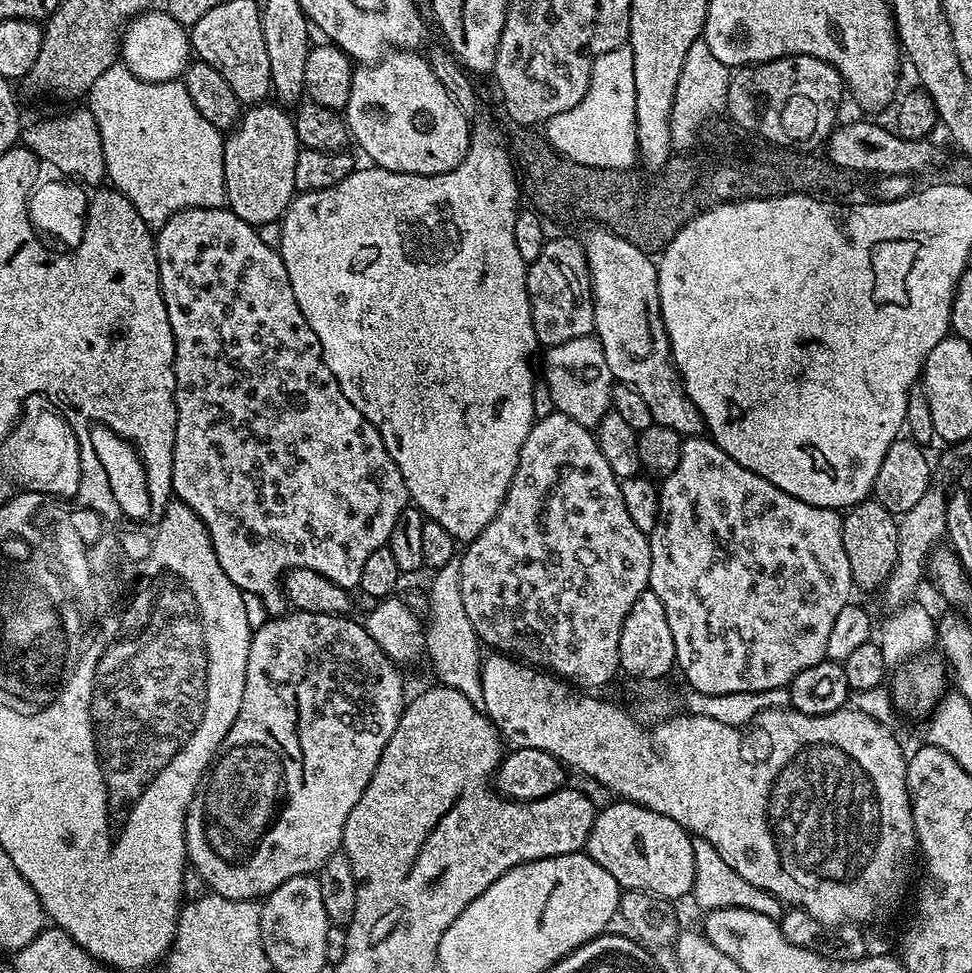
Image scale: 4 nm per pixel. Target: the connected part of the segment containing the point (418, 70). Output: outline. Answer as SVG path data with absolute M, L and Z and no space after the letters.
M392 50L385 54L374 64L366 64L357 67L352 74L352 85L350 86L350 102L346 109L346 119L348 131L353 141L360 143L360 148L369 156L371 163L377 168L385 168L391 172L401 172L402 174L422 174L423 176L433 176L434 174L446 174L454 170L466 158L468 149L468 137L470 135L470 120L463 116L462 111L451 100L450 94L446 92L446 87L442 86L438 78L434 76L433 70L428 65L427 59L423 55L412 50Z

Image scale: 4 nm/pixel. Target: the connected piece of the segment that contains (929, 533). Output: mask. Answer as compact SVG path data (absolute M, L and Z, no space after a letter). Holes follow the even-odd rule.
M930 486L926 494L911 510L906 510L898 520L898 558L894 562L894 570L884 584L882 595L889 604L889 609L895 610L911 601L916 587L926 576L928 558L933 549L941 543L946 530L946 502L948 501L945 489ZM940 540L940 541L939 541Z

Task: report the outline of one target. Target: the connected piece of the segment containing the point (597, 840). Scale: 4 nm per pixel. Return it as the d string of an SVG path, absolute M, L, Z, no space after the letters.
M623 798L615 801L617 804L608 804L601 807L594 818L594 826L590 830L590 838L586 845L586 854L610 878L618 881L621 889L634 892L650 892L654 896L660 896L663 900L679 901L679 896L688 896L692 885L696 882L694 870L694 846L693 837L674 818L666 818L654 810L645 808L643 804L633 804Z

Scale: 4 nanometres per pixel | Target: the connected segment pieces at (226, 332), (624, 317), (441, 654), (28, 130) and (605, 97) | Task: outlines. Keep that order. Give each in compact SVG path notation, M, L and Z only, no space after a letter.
M227 206L182 210L158 229L154 239L160 289L166 302L166 314L170 318L170 330L174 330L176 343L176 433L172 483L175 499L190 506L190 510L194 510L194 514L198 514L198 518L204 520L212 539L214 554L218 554L218 566L226 570L226 578L230 578L230 582L234 582L234 586L238 586L241 592L249 592L258 597L269 617L285 615L289 607L282 581L284 573L289 572L291 568L314 570L330 578L330 582L338 586L349 590L359 589L362 566L366 558L370 558L374 550L387 545L394 530L394 522L398 522L398 514L402 514L402 510L409 507L406 482L402 482L402 474L394 458L390 458L379 430L360 413L354 402L350 402L350 398L346 398L346 394L342 394L334 374L330 374L330 366L326 366L324 361L318 334L310 330L310 322L306 322L298 306L298 298L294 298L294 290L290 290L290 278L286 274L286 266L279 251L266 246L261 241L257 229L238 218L238 214L234 214Z
M588 226L582 235L584 253L588 259L588 269L592 279L592 301L594 302L594 335L602 344L606 354L606 363L616 382L630 386L646 398L650 406L653 424L670 426L682 438L698 436L705 431L706 425L698 406L686 394L680 373L672 362L672 347L668 345L668 335L664 329L664 319L660 313L660 295L658 294L657 261L649 253L638 250L626 238L614 234L603 226Z
M459 557L437 569L433 576L430 590L426 592L426 616L429 616L428 620L426 618L426 657L428 656L441 685L458 690L466 698L470 698L476 708L482 710L485 706L485 694L482 693L481 684L482 645L463 605Z
M80 106L73 112L64 112L61 116L52 116L49 120L25 123L22 128L22 144L36 155L37 160L45 165L53 164L58 171L65 172L65 177L75 178L80 182L105 179L102 134L98 130L94 114L87 106Z
M615 48L613 52L602 54L594 62L590 74L590 86L578 102L566 114L558 114L543 125L542 132L560 156L583 164L585 168L623 168L631 169L638 160L636 150L636 115L634 114L634 82L626 79L626 52L624 48Z

